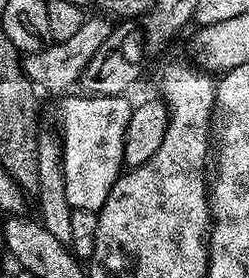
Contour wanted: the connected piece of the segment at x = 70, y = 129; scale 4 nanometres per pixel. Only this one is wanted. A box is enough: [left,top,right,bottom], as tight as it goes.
[59,96,133,211]

